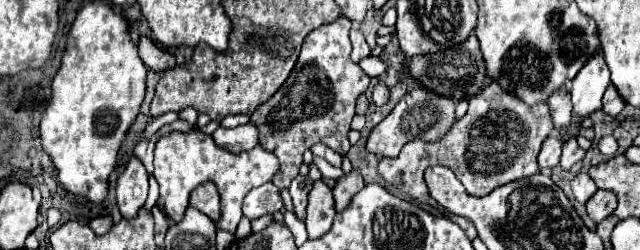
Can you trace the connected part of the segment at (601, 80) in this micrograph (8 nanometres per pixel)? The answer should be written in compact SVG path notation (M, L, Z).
M600 52L594 54L580 70L580 74L572 80L572 92L570 92L574 104L572 122L570 126L558 130L560 142L568 142L582 128L582 120L602 108L602 96L608 86L610 86L610 74L604 56Z

